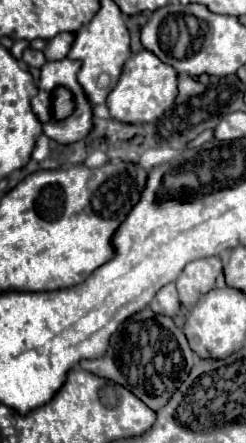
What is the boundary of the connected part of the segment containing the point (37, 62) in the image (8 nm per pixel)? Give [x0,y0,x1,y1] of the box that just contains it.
[22,49,46,67]

